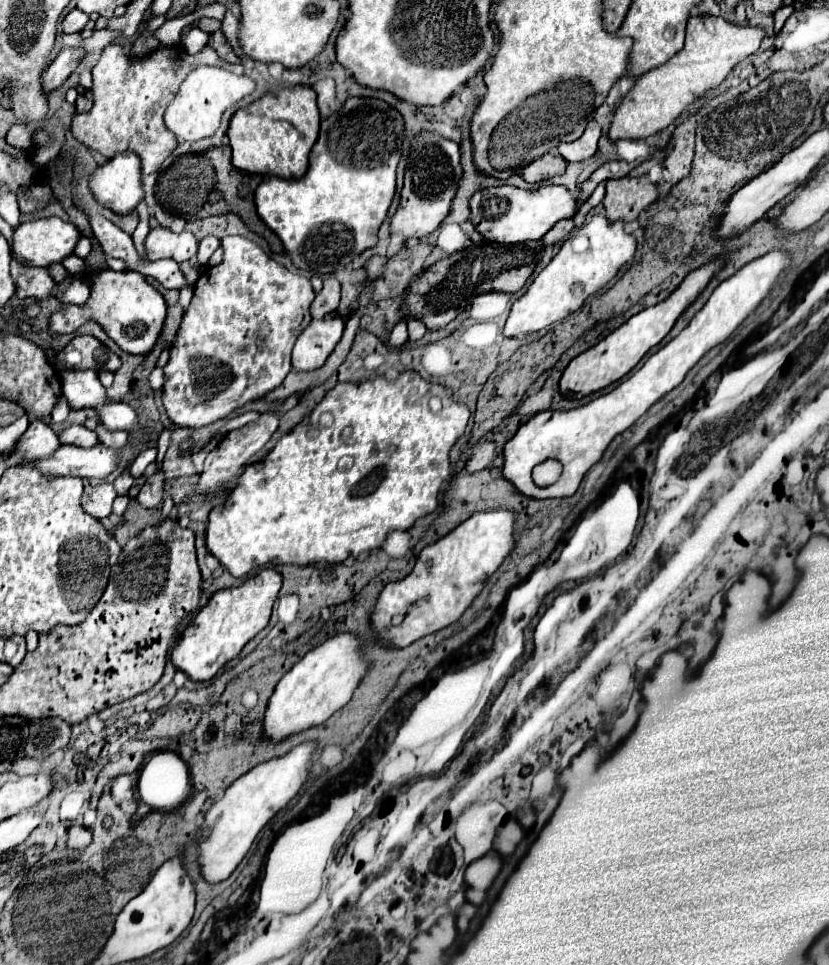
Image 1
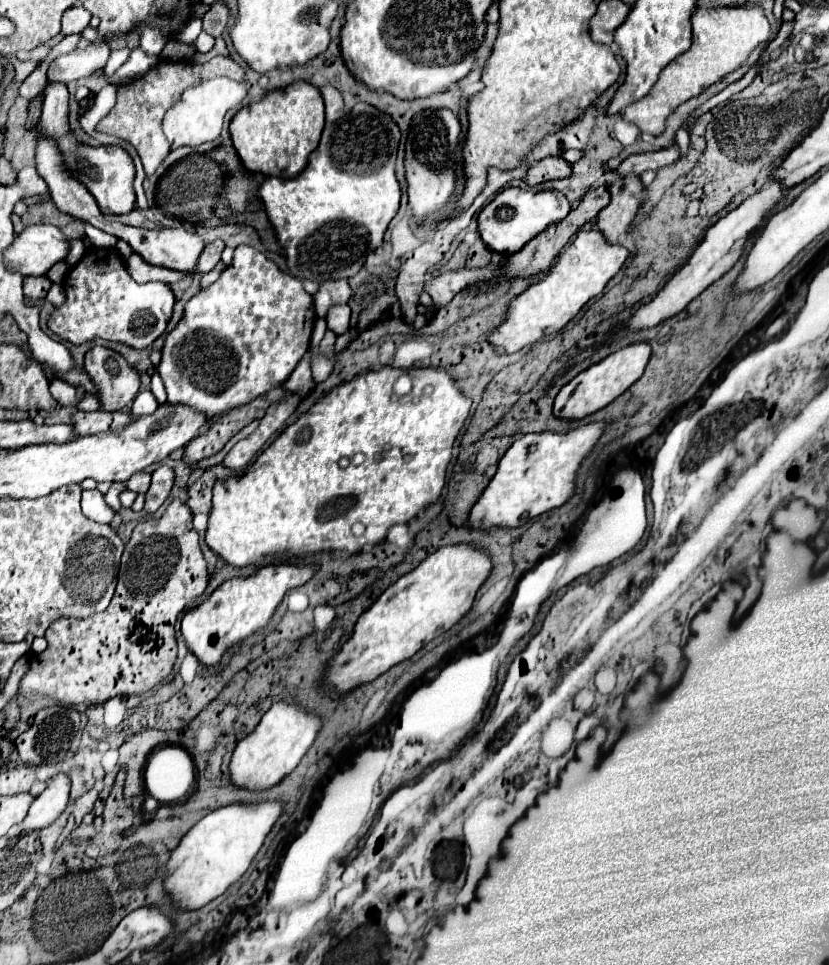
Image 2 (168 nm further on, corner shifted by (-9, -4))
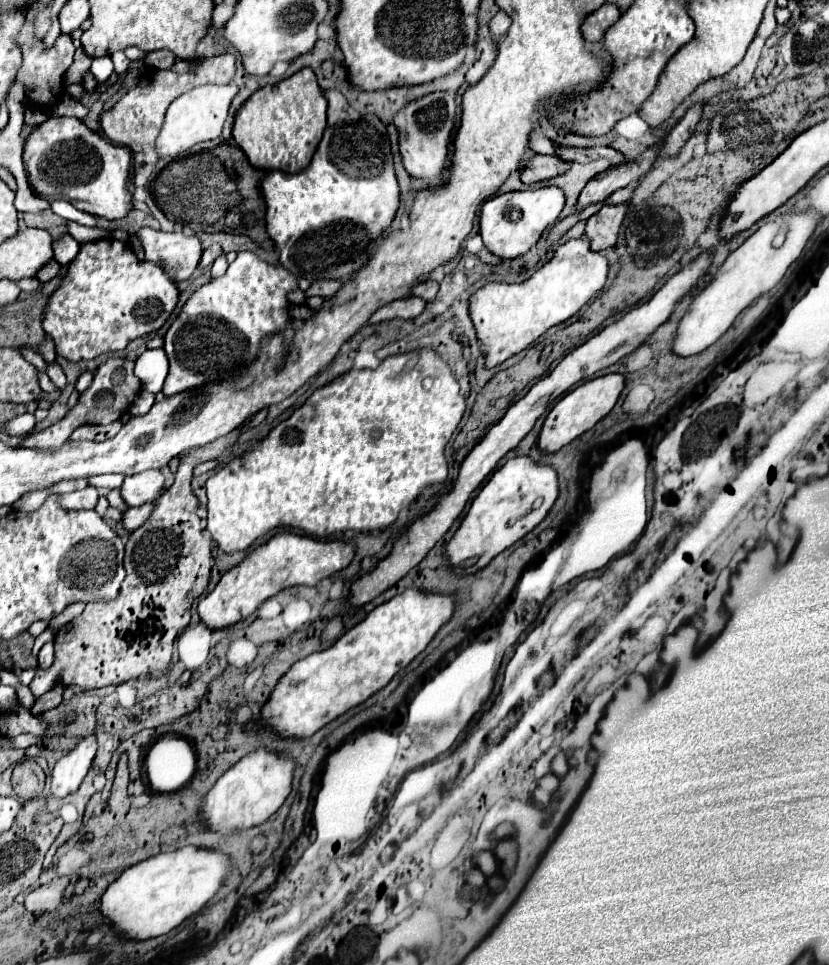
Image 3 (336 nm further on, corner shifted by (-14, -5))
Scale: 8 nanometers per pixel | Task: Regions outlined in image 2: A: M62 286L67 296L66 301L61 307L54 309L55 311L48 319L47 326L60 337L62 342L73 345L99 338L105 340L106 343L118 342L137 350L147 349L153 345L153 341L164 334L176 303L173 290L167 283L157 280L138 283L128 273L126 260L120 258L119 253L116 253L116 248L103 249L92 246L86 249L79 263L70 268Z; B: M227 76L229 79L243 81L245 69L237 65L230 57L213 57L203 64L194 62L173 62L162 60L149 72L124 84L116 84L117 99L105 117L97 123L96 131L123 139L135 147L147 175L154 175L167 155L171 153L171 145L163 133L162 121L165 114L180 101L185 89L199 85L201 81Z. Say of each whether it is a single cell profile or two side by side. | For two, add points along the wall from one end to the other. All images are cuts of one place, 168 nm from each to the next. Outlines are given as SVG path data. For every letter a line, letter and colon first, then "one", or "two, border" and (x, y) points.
A: one
B: one

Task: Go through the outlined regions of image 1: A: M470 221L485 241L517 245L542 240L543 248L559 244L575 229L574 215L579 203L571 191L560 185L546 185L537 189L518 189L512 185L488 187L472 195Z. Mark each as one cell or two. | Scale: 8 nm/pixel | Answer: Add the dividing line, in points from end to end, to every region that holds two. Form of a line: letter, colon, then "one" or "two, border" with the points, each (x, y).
A: two, border (572, 218), (561, 219), (542, 239)

